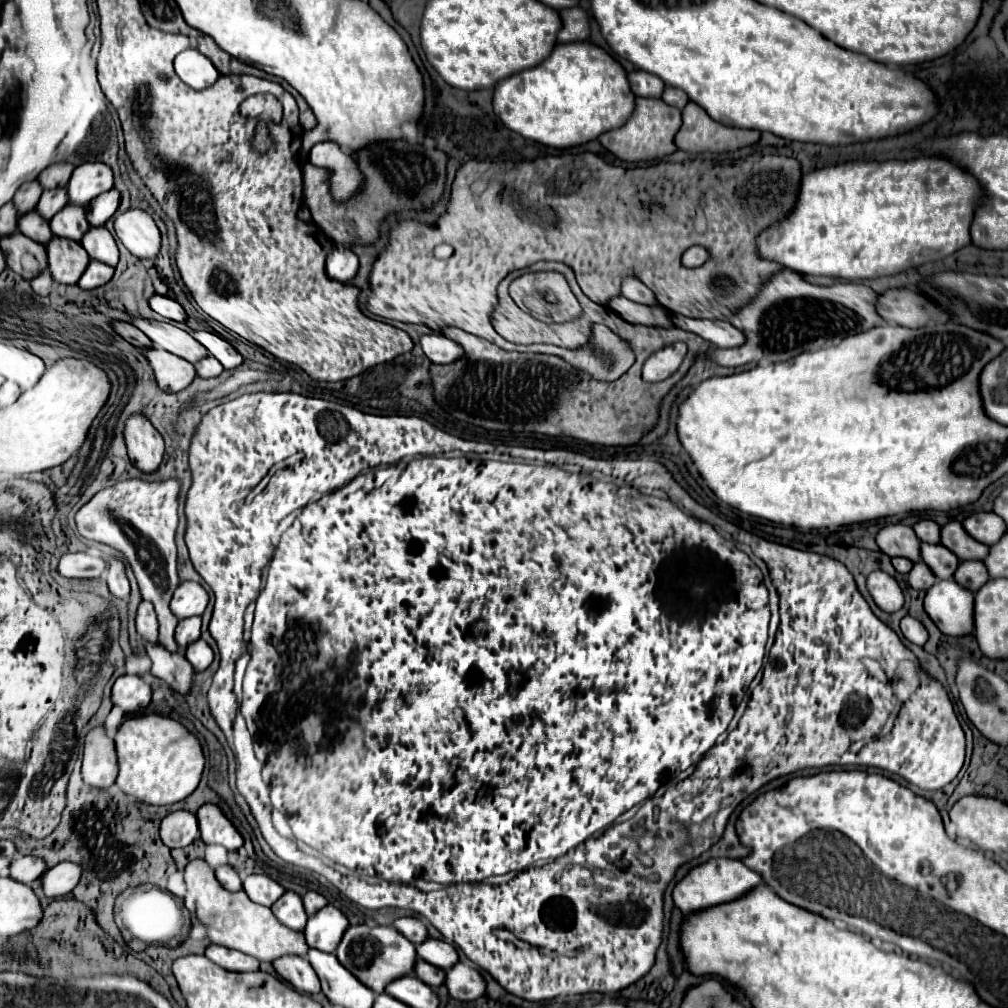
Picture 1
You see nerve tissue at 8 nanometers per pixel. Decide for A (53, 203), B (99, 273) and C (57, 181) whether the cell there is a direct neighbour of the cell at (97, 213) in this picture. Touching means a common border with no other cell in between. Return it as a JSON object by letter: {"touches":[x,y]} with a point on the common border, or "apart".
{"A":"apart","B":"apart","C":"apart"}

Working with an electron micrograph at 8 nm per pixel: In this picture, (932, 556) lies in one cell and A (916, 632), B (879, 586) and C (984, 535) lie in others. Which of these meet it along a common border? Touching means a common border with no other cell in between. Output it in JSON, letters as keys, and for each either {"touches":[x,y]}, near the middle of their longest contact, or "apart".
{"A":"apart","B":"apart","C":"apart"}

